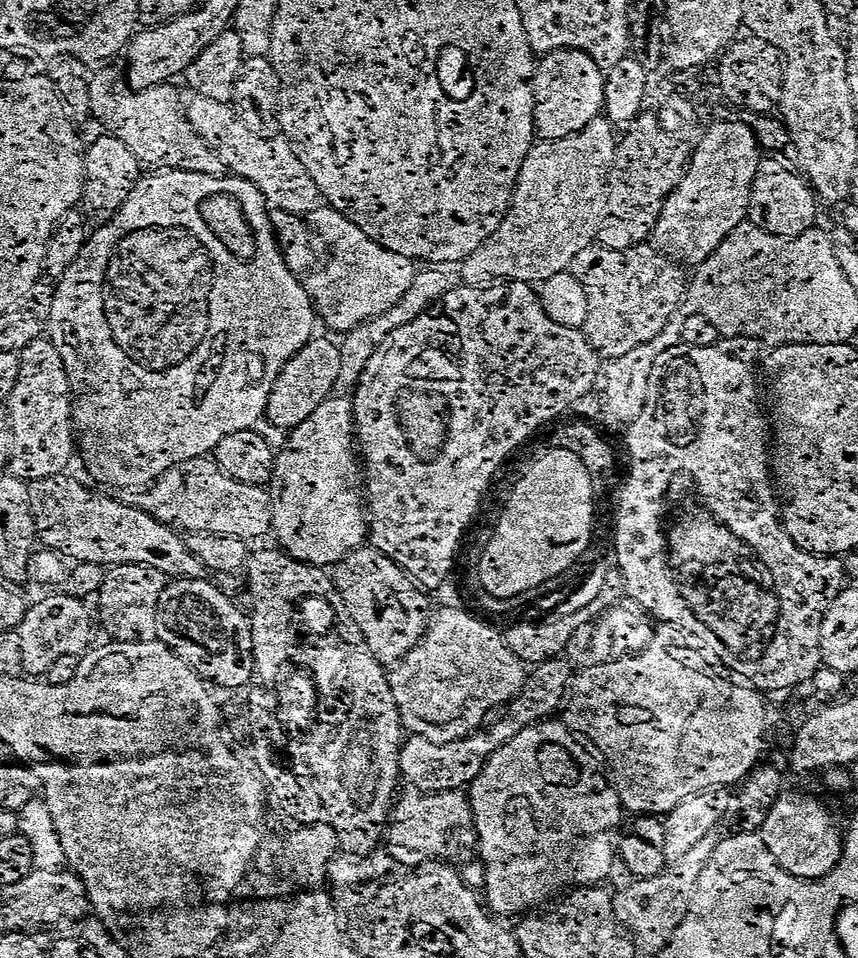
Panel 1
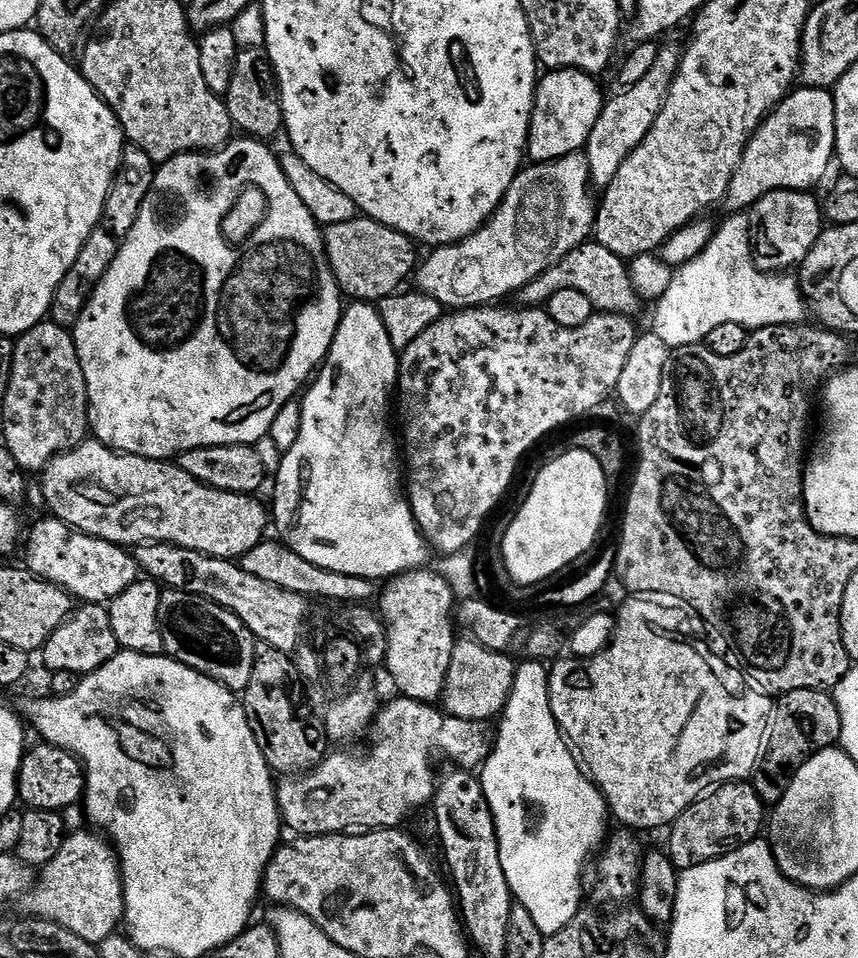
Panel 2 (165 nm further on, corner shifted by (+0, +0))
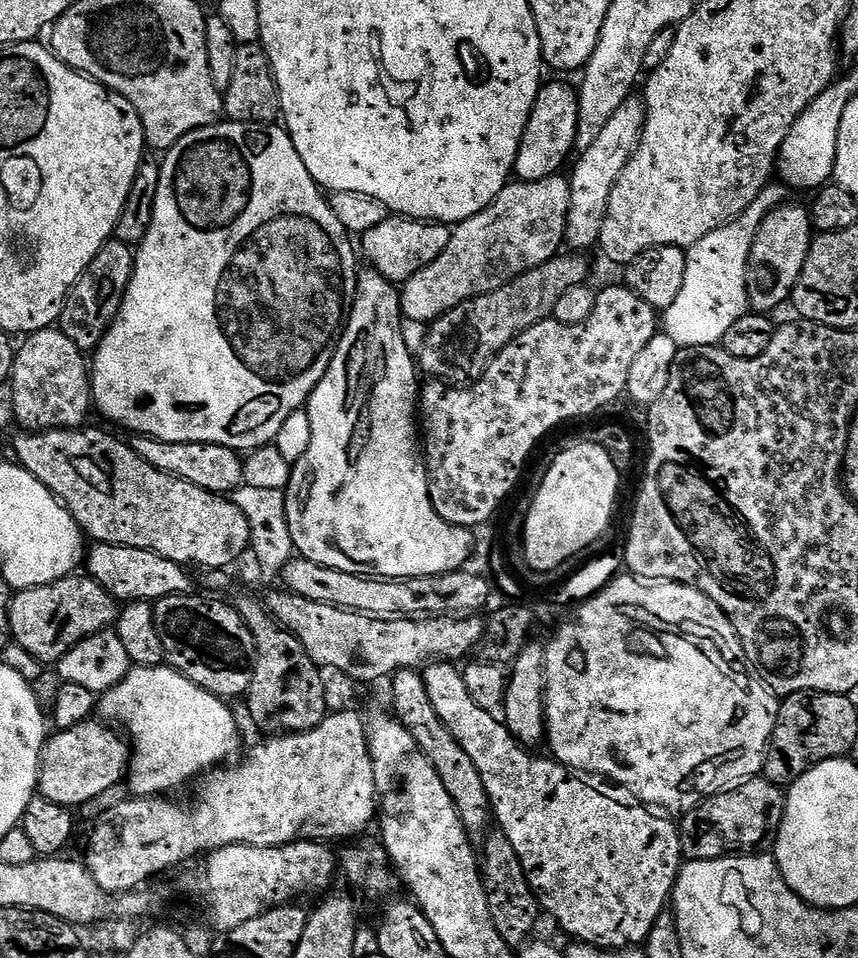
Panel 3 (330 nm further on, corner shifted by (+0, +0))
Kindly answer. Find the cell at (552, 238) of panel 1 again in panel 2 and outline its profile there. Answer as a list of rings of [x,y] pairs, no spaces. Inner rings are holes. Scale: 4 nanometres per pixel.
[[[583,151],[566,154],[550,162],[532,162],[521,167],[510,190],[506,190],[502,203],[476,233],[461,240],[459,244],[445,244],[442,248],[429,251],[425,260],[423,257],[414,276],[414,280],[420,283],[417,284],[419,291],[430,294],[448,310],[492,306],[503,301],[500,299],[511,292],[512,295],[519,293],[521,288],[550,270],[550,266],[562,262],[570,250],[585,243],[593,235],[598,204],[595,199],[592,201],[592,192],[592,174],[588,157]]]

